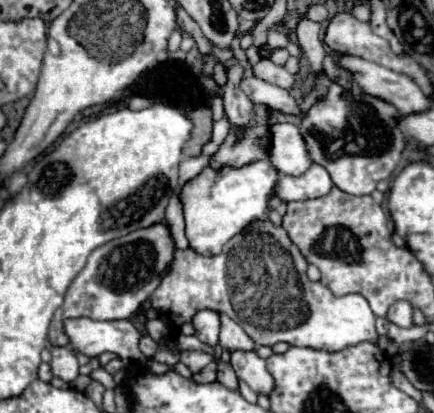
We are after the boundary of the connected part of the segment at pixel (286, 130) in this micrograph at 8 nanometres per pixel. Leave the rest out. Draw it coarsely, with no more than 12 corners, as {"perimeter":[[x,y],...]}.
{"perimeter":[[272,125],[270,163],[284,175],[314,165],[300,129]]}

